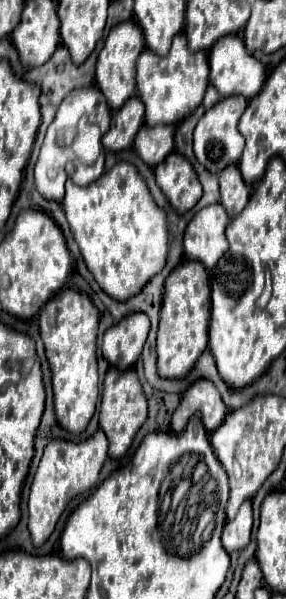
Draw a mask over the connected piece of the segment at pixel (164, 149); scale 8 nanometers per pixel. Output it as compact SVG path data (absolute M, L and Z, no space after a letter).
M143 126L143 130L139 130L139 134L135 136L137 156L147 166L155 168L173 150L173 134L175 126Z

